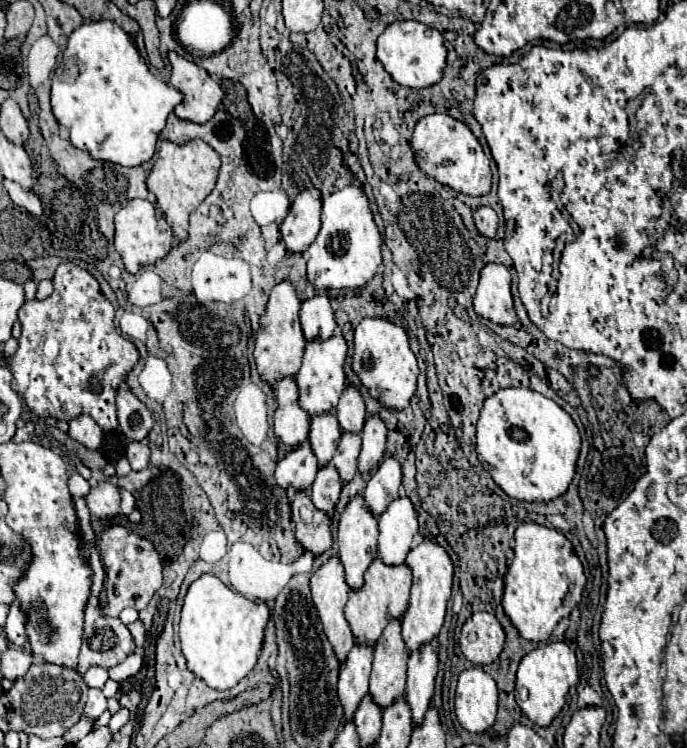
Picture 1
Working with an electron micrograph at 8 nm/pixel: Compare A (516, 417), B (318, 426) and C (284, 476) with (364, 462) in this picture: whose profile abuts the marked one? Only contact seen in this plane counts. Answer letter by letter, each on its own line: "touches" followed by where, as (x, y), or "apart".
A: apart
B: apart
C: apart

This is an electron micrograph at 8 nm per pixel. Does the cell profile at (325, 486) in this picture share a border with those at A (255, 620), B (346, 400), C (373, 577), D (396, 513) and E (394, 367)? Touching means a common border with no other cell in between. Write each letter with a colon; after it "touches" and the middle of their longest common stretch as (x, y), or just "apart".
A: apart
B: apart
C: apart
D: apart
E: apart

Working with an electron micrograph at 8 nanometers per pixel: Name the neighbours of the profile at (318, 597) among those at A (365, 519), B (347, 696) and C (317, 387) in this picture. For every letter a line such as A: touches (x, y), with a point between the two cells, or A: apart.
A: touches (343, 573)
B: touches (347, 655)
C: apart

